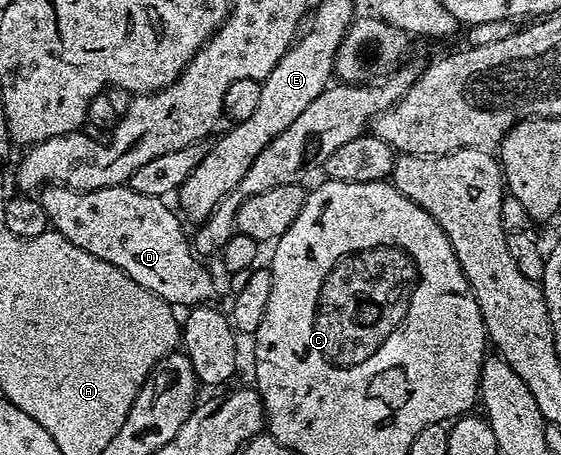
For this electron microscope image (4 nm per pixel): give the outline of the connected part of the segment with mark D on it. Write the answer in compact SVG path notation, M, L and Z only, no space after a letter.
M127 184L98 188L96 192L79 192L76 188L66 186L47 186L38 193L37 199L43 203L50 227L54 231L73 242L73 246L83 248L89 254L121 269L128 278L137 282L137 286L149 290L158 299L166 300L172 306L198 306L212 299L210 296L215 292L215 280L211 277L210 270L199 264L200 257L193 251L188 235L187 238L183 235L175 218L176 211L173 208L171 210L166 199L137 194L137 190Z

